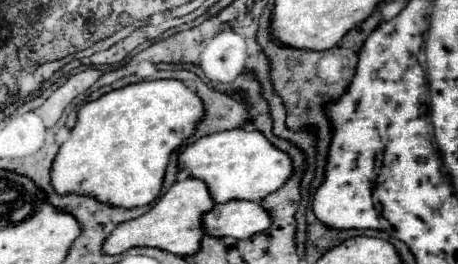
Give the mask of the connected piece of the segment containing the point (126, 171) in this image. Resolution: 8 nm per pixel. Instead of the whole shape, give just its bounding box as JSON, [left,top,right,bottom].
[52,80,202,206]

